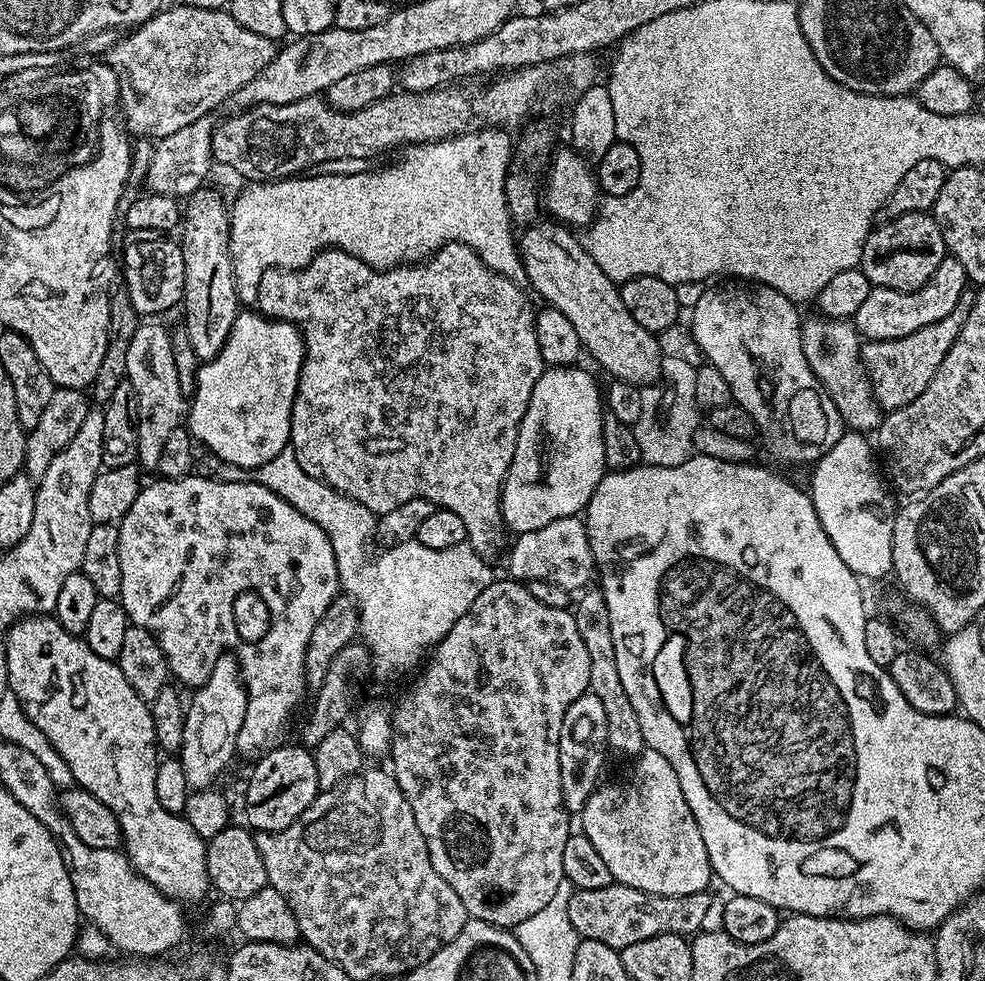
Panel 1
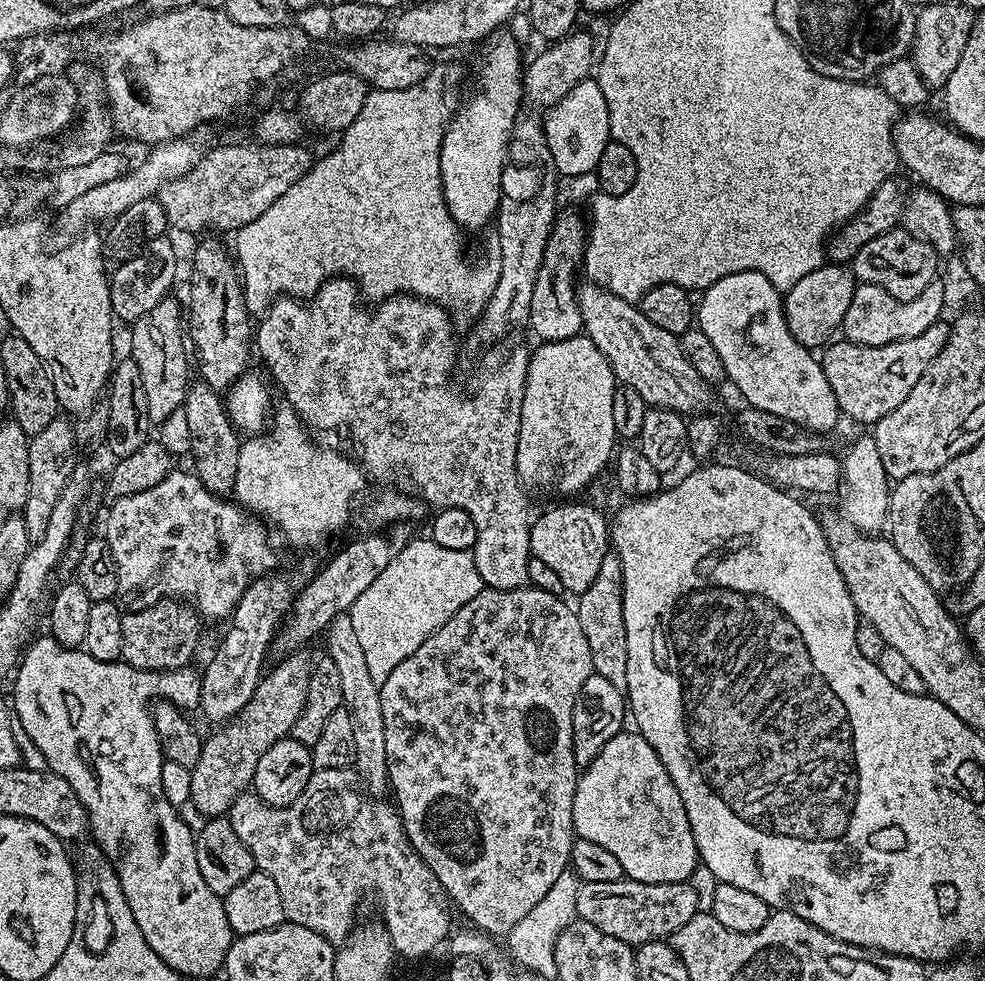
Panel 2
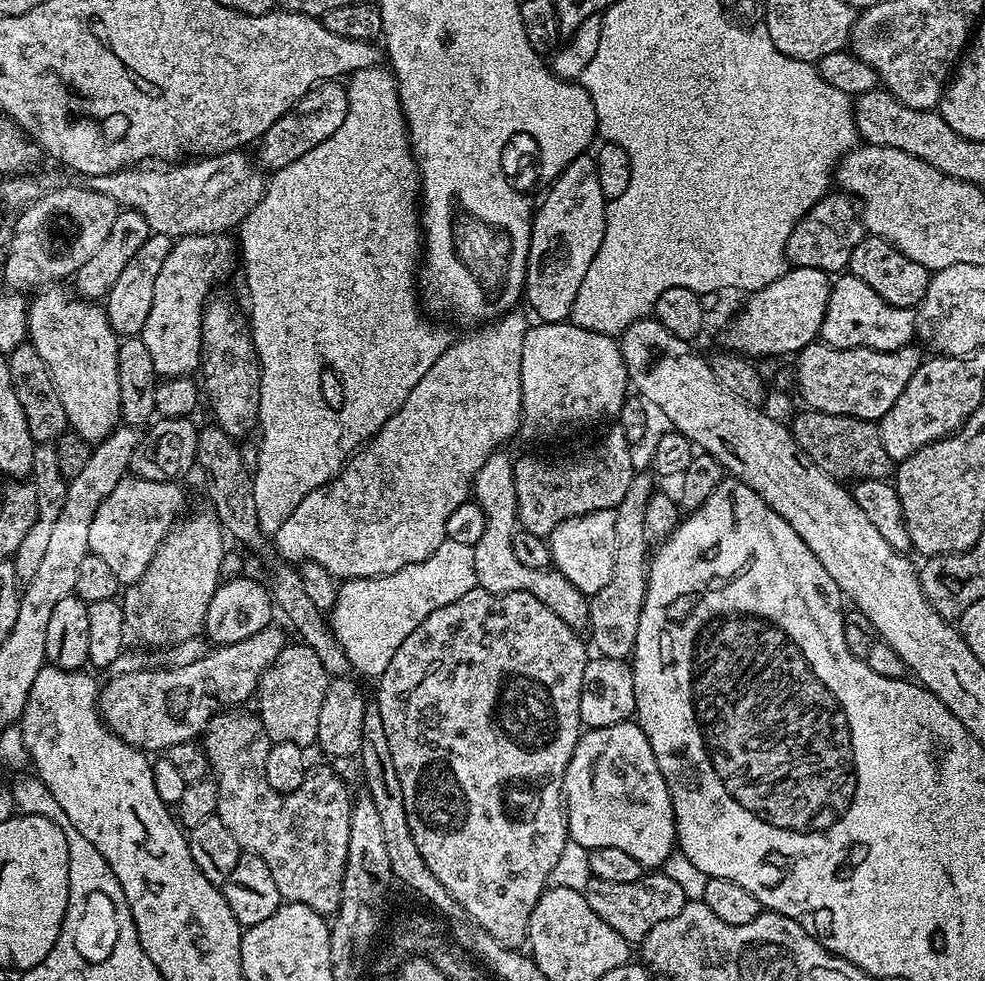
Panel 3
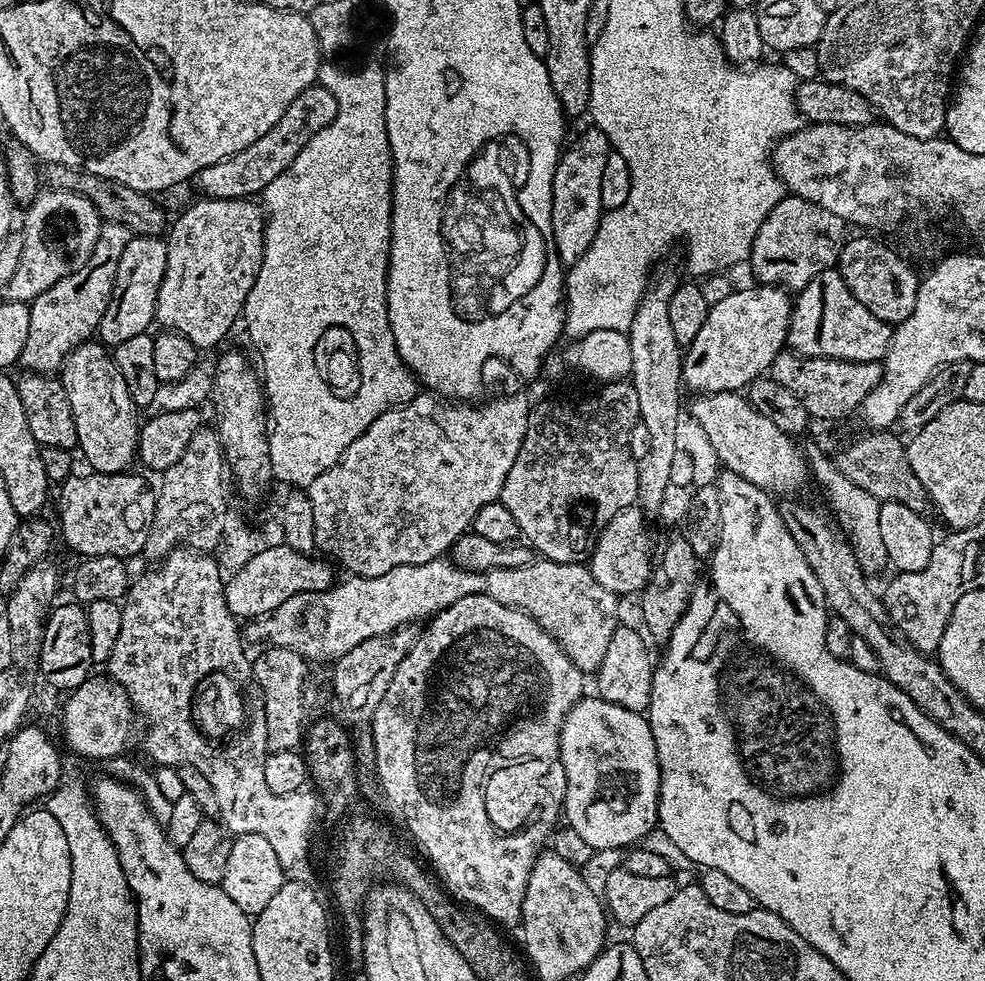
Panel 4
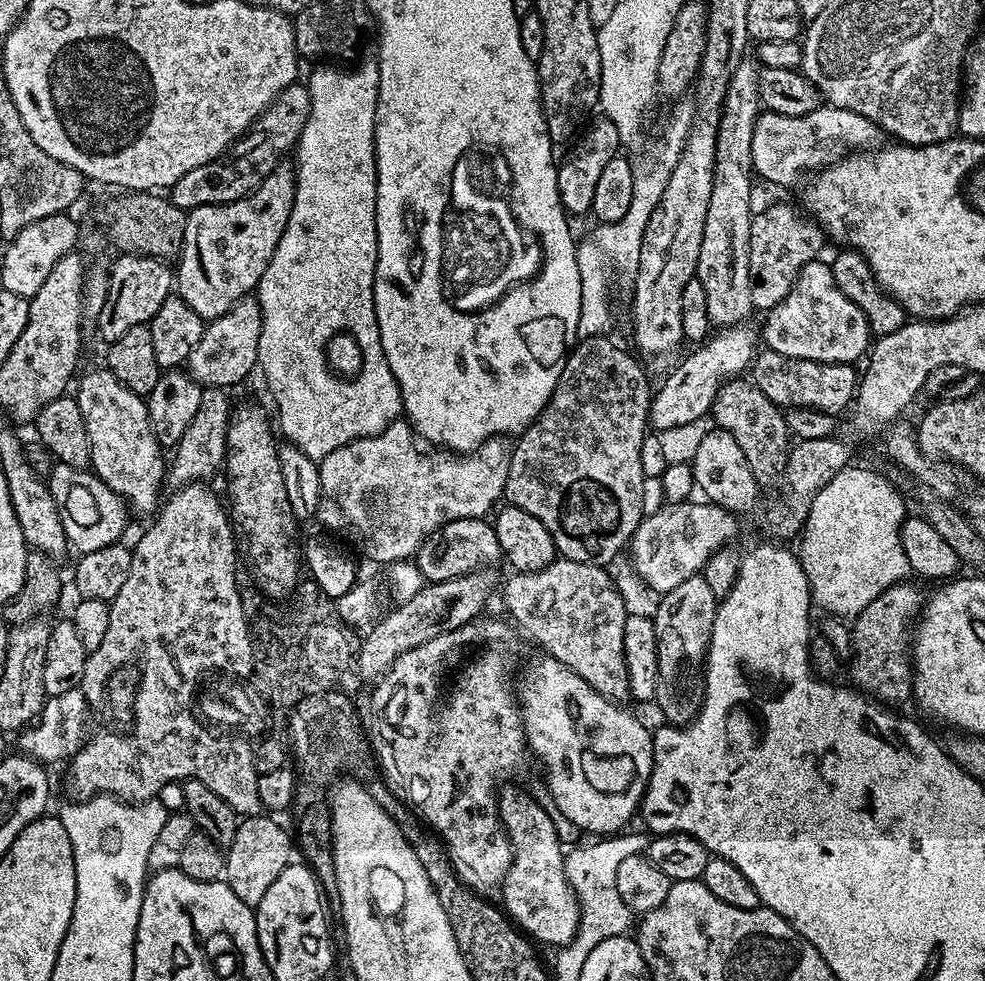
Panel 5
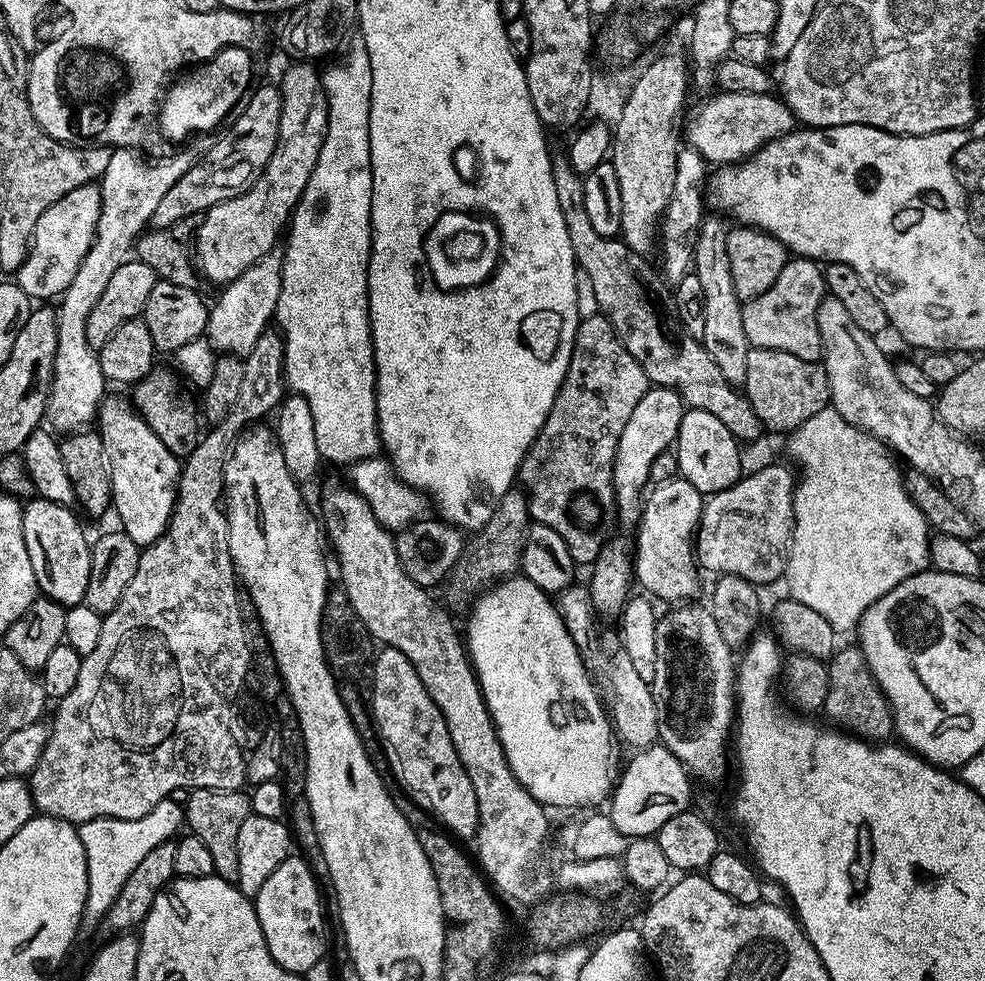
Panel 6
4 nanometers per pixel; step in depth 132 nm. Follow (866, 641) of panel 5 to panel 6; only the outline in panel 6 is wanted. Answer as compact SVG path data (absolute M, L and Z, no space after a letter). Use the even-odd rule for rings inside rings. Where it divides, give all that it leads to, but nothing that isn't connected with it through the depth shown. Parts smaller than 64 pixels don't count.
M837 647L832 653L828 666L828 693L822 709L823 715L828 715L833 720L837 729L851 734L865 742L884 742L894 732L892 723L892 708L887 700L877 698L868 700L868 684L873 683L872 674L868 671L868 665L864 663L864 654L859 647Z

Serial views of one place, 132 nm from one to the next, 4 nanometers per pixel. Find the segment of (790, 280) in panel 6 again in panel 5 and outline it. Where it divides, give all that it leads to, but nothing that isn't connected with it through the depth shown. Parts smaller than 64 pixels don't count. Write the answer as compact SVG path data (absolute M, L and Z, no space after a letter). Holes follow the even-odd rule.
M817 258L802 266L790 294L786 294L778 306L767 309L762 340L767 347L790 358L855 365L856 359L860 355L861 359L870 348L866 314L838 290L831 267L822 261Z

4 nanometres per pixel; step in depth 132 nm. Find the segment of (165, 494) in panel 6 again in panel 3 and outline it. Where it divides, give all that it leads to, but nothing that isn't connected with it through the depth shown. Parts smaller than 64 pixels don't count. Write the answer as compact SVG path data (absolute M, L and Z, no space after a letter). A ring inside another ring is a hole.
M64 286L46 287L31 297L28 305L28 340L42 354L42 362L52 375L58 398L62 398L62 410L66 410L68 427L84 440L99 442L107 438L112 429L121 423L120 391L118 390L118 339L115 330L108 325L107 311L99 303L85 300Z

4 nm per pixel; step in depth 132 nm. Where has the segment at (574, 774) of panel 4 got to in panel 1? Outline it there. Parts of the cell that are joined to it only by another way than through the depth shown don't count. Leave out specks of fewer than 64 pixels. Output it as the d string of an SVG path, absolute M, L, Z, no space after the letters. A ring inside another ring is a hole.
M645 747L633 764L636 765L625 780L616 780L613 784L601 782L590 794L583 812L578 816L578 820L584 823L584 836L600 848L615 883L647 888L650 894L663 896L698 894L705 885L713 883L714 873L710 858L704 855L706 842L702 842L702 830L698 830L694 814L682 794L682 786L678 786L678 774L674 774L674 766L670 766L662 754L650 747Z

